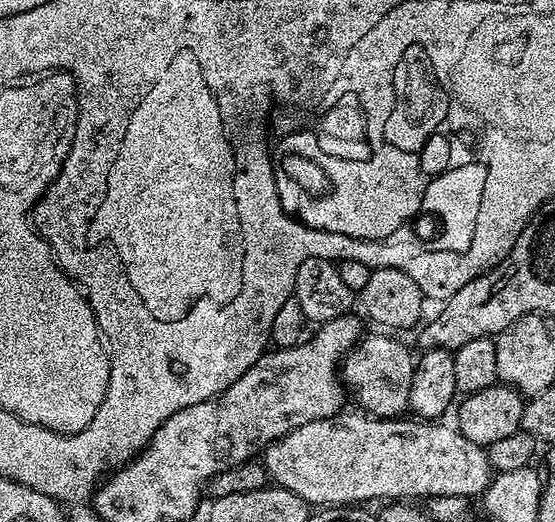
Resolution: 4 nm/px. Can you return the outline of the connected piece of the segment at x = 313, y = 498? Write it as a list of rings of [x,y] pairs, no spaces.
[[[341,411],[339,414],[325,420],[306,422],[302,426],[295,428],[290,434],[283,436],[281,440],[275,440],[273,444],[268,445],[262,453],[262,463],[269,477],[279,487],[298,494],[298,498],[305,500],[309,506],[352,506],[357,502],[368,502],[364,500],[400,502],[405,498],[416,498],[412,496],[421,496],[421,498],[429,496],[463,496],[465,498],[473,498],[472,496],[479,497],[485,492],[488,488],[488,483],[492,481],[494,469],[488,460],[487,451],[481,445],[470,442],[470,438],[466,438],[461,434],[460,429],[455,426],[447,428],[444,422],[421,422],[416,418],[377,418],[371,414],[361,414],[359,411],[356,411],[357,413],[348,411]]]

